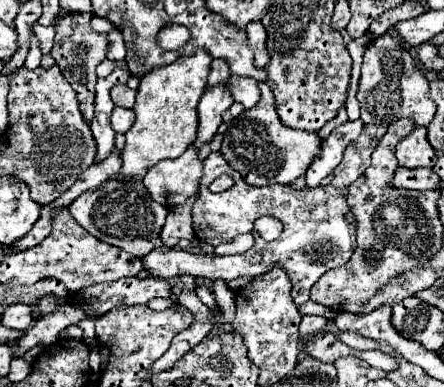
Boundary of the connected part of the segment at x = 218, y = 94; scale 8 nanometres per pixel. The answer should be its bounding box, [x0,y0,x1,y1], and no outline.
[195,83,233,149]

